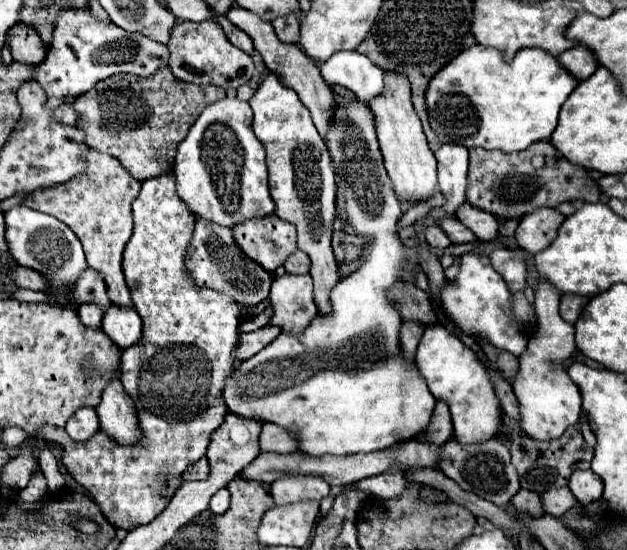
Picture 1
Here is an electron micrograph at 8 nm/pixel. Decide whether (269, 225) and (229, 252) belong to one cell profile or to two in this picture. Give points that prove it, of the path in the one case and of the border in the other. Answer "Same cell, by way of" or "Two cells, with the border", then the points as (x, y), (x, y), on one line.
Two cells, with the border (230, 227), (233, 239), (240, 252), (243, 252), (244, 256), (249, 257), (257, 265), (263, 267), (265, 271), (270, 272)

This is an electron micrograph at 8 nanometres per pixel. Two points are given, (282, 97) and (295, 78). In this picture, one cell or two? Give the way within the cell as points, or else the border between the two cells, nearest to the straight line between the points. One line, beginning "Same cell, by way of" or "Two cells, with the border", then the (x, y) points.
Two cells, with the border (268, 72), (275, 73), (278, 80), (285, 87), (293, 89), (297, 93), (303, 105), (309, 109), (319, 135), (322, 135), (322, 138), (324, 138)

